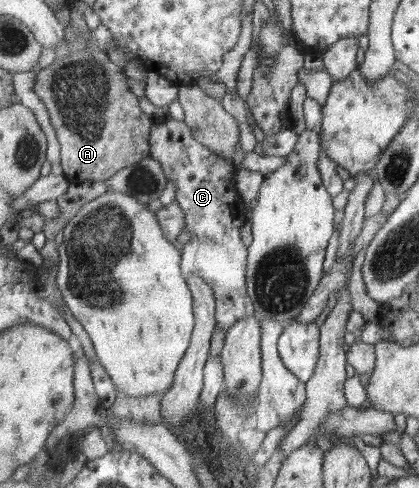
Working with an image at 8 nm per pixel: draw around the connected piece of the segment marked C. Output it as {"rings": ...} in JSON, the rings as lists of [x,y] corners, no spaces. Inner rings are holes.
{"rings":[[[169,116],[162,122],[154,120],[150,134],[150,152],[152,158],[162,164],[166,178],[175,182],[175,201],[186,214],[186,234],[190,236],[190,241],[182,248],[182,274],[186,280],[190,276],[202,276],[214,288],[218,330],[223,330],[226,334],[238,320],[256,315],[255,304],[248,294],[249,246],[242,240],[242,226],[248,220],[248,206],[241,199],[234,181],[236,167],[232,160],[222,159],[218,154],[213,154],[210,148],[197,142],[193,130],[185,121],[178,121]]]}

